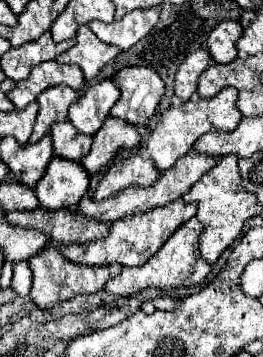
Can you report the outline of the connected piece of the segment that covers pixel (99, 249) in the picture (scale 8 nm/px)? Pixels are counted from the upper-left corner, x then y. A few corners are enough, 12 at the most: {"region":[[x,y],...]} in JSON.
{"region":[[182,199],[58,247],[80,265],[144,265],[190,217]]}

